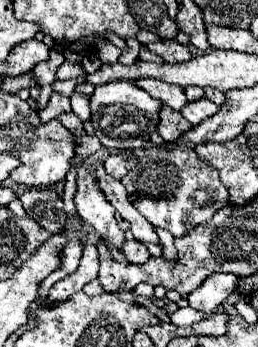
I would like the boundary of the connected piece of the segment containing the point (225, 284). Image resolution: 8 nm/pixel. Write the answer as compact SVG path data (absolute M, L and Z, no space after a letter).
M213 273L209 277L209 281L203 281L199 285L199 289L189 293L189 297L187 297L189 307L203 311L203 313L217 311L217 307L225 301L225 297L229 293L233 293L239 279L241 277L233 277L229 273Z

